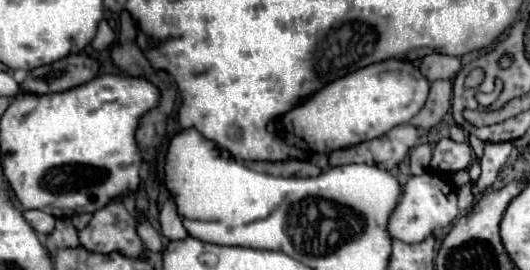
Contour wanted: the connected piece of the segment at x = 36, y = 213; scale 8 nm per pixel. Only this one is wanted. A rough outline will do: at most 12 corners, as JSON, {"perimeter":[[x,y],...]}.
{"perimeter":[[40,210],[24,212],[24,218],[38,234],[54,230],[54,216]]}

